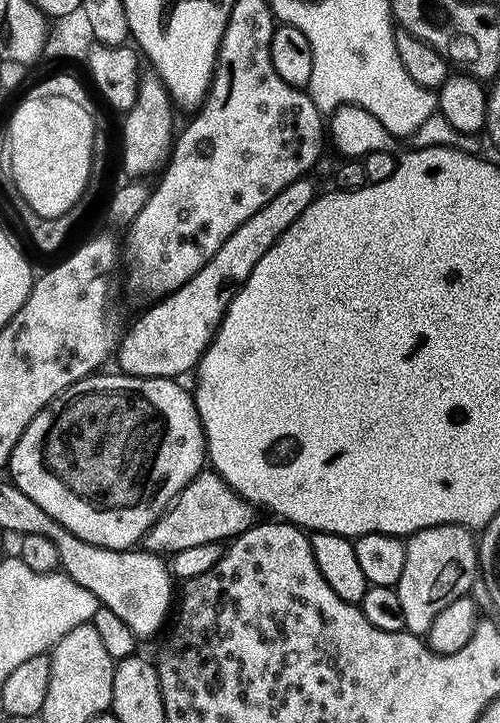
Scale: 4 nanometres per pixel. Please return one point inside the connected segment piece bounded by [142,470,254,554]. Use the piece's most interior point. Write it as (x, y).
(208, 510)

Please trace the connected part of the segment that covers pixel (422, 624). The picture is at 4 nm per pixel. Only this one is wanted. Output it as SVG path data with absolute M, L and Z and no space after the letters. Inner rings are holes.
M463 524L430 526L407 537L406 566L395 587L405 629L415 636L427 637L430 626L434 626L434 618L438 618L450 602L469 595L475 580L477 583L478 540Z

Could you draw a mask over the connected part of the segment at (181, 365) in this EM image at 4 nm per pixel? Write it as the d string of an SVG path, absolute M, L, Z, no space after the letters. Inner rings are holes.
M263 212L258 215L250 215L241 226L226 238L226 242L215 252L214 258L210 260L194 276L188 279L182 287L153 303L123 336L117 345L116 359L120 366L119 371L128 376L140 377L166 377L168 379L178 378L182 373L188 373L195 369L199 360L204 355L205 349L210 345L212 336L216 328L220 325L221 318L224 317L229 303L238 289L244 284L246 278L250 276L250 271L254 270L258 259L270 250L270 246L277 239L280 233L280 218L276 213Z

